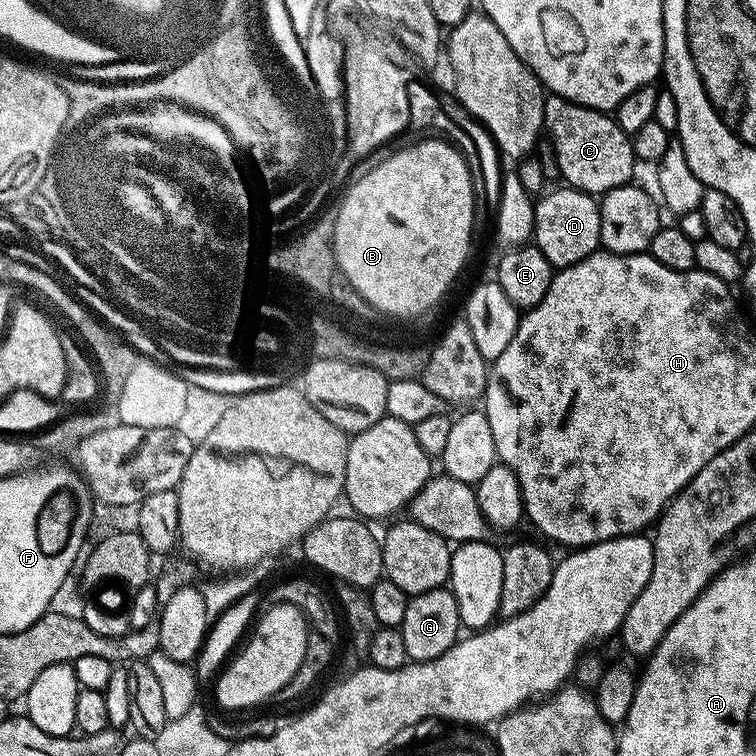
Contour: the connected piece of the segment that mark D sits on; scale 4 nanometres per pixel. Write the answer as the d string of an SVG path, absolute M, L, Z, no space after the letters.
M559 187L553 192L545 191L534 204L534 243L542 250L542 254L546 254L556 270L582 262L582 258L601 247L600 206L597 197L591 192L579 192L576 188Z

